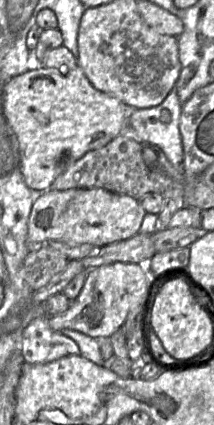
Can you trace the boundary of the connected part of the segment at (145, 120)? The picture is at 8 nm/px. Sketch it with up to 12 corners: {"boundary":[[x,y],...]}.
{"boundary":[[176,86],[158,106],[131,109],[128,126],[183,167]]}

